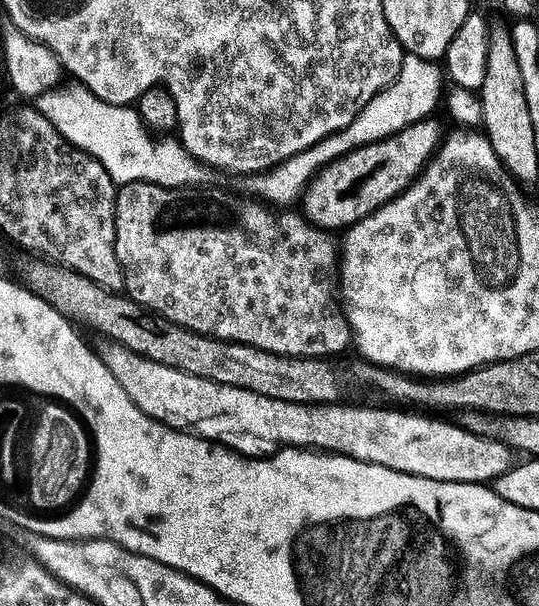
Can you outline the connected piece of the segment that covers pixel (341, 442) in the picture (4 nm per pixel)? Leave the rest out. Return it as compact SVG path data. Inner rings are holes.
M117 344L107 347L106 367L120 380L120 388L128 392L140 412L181 434L195 434L245 458L269 458L283 448L312 450L342 454L424 480L464 484L493 483L516 465L515 451L504 443L473 435L453 421L425 418L427 415L422 412L405 414L407 411L402 408L373 410L370 406L347 404L288 403L156 364Z

